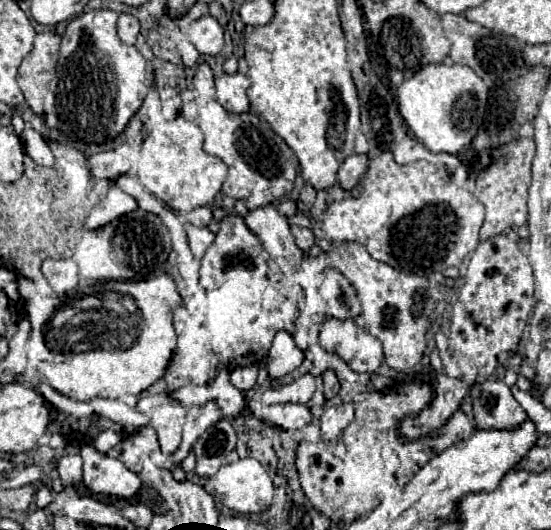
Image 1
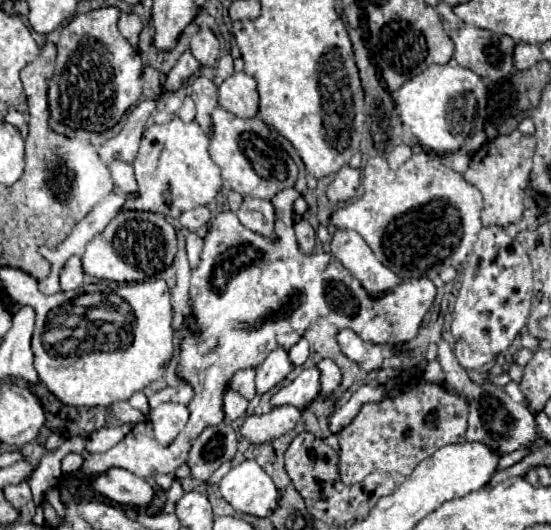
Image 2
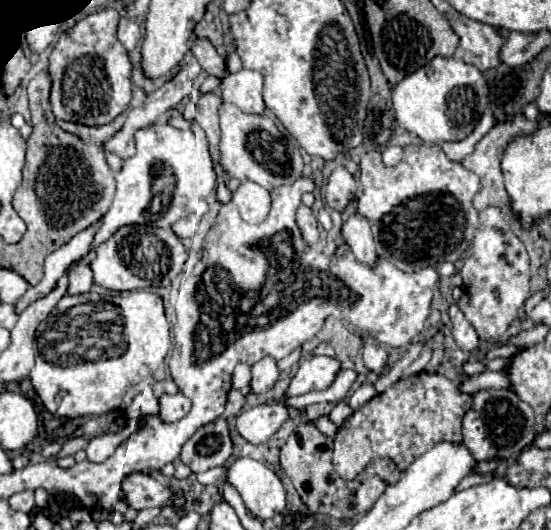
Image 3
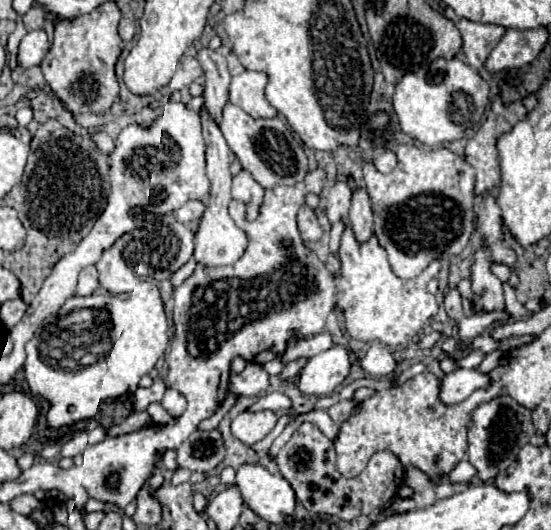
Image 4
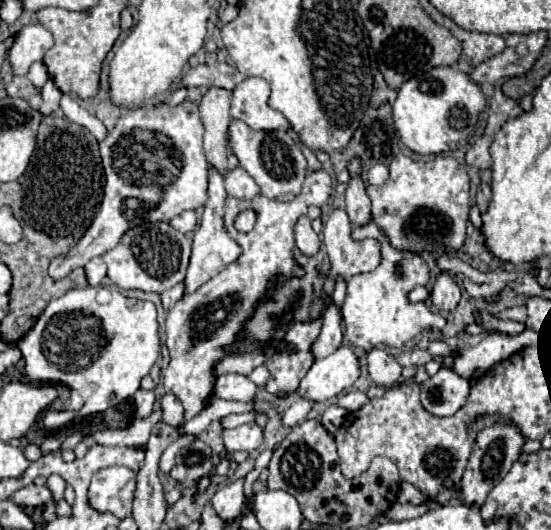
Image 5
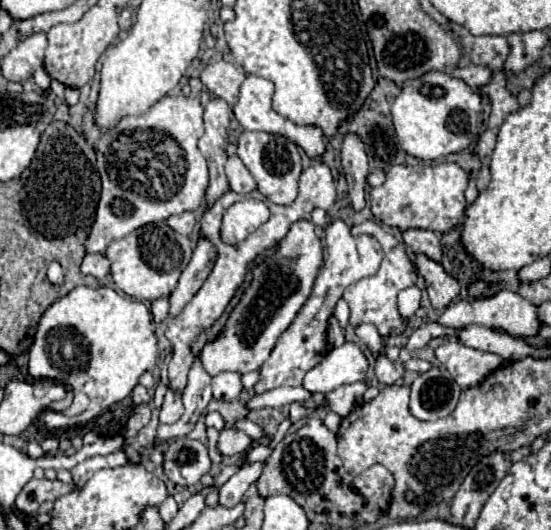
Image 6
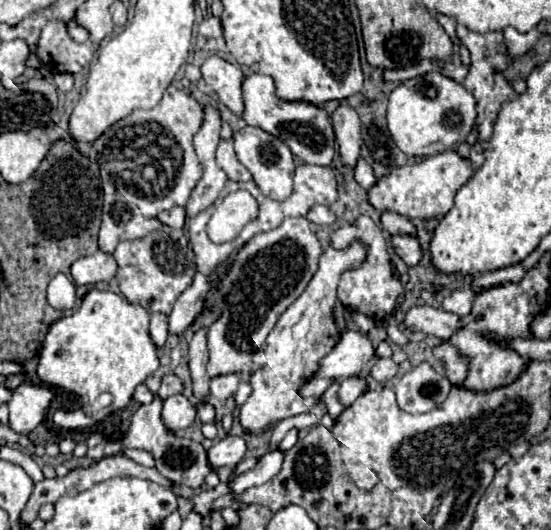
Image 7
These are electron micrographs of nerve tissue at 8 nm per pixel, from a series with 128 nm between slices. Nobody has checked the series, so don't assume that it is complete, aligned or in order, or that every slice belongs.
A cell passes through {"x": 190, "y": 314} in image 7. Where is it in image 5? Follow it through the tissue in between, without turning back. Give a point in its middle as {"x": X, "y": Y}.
{"x": 213, "y": 249}

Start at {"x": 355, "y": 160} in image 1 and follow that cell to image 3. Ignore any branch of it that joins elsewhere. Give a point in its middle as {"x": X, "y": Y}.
{"x": 341, "y": 189}

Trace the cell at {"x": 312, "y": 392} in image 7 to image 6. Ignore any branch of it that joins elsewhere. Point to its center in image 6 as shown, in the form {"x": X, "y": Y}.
{"x": 282, "y": 396}

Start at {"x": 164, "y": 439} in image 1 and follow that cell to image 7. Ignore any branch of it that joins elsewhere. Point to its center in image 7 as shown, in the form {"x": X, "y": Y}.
{"x": 178, "y": 412}

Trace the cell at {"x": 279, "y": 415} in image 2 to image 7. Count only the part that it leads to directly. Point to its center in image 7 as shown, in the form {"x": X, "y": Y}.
{"x": 229, "y": 452}

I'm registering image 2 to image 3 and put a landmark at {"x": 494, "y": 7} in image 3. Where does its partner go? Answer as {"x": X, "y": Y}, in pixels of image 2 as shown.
{"x": 493, "y": 14}

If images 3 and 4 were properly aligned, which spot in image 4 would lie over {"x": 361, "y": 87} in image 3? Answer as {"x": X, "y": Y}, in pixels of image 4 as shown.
{"x": 362, "y": 86}

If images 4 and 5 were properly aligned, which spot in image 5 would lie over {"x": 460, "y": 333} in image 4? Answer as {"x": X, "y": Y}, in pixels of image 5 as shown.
{"x": 458, "y": 341}

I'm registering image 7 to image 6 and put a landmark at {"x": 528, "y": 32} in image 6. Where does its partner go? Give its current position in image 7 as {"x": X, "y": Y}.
{"x": 522, "y": 27}

